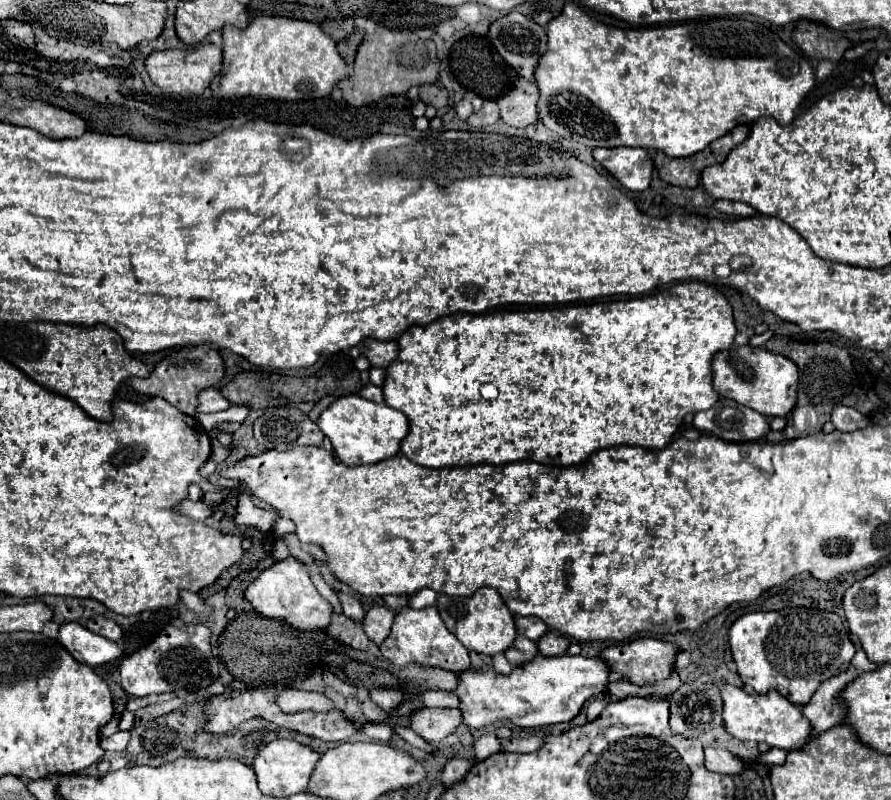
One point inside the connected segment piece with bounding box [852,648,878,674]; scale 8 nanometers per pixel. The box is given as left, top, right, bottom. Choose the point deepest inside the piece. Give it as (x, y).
(861, 663)

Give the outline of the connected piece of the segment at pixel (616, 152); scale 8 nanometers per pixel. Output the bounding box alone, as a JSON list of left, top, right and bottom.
[592,148,654,190]

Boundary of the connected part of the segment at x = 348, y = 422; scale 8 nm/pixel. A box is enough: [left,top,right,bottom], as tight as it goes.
[318,394,408,466]

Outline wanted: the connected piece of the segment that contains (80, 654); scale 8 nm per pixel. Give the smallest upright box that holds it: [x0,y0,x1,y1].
[58,622,124,666]

